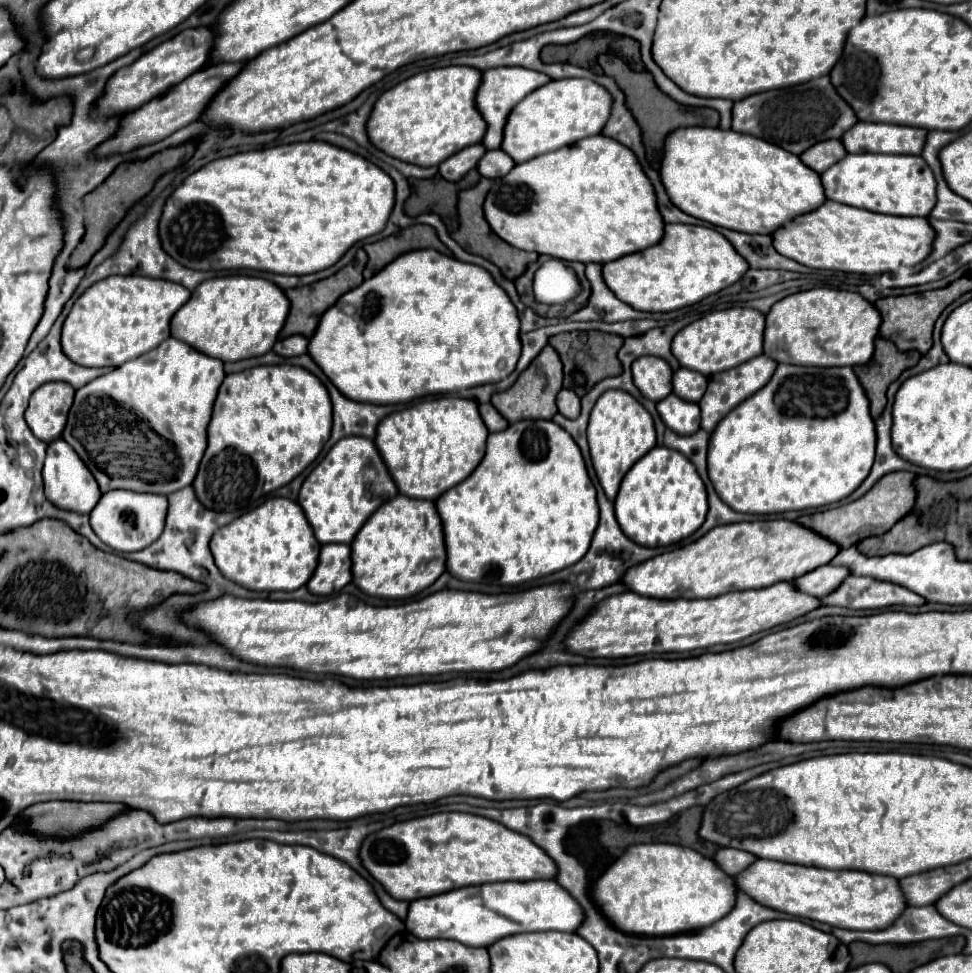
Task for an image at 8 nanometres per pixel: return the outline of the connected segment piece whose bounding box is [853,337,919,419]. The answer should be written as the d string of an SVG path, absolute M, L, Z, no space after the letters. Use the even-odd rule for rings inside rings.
M877 337L875 341L875 355L869 363L857 365L855 375L859 377L869 403L871 403L871 417L877 419L887 403L887 387L909 367L913 367L919 359L917 351L901 353L893 341Z

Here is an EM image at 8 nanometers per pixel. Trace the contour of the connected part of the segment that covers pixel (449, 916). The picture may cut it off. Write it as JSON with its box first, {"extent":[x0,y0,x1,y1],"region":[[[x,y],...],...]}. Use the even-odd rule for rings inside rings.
{"extent":[405,881,583,947],"region":[[[507,881],[495,885],[469,885],[451,893],[413,901],[405,927],[417,939],[455,939],[471,947],[487,947],[493,941],[527,931],[575,931],[583,911],[555,881]]]}

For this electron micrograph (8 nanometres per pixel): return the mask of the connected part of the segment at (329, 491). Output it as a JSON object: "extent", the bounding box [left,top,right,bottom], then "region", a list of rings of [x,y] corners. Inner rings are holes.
{"extent":[299,437,397,543],"region":[[[343,437],[309,473],[299,491],[303,507],[319,543],[351,543],[367,517],[397,495],[397,487],[383,463],[375,441],[367,437]]]}

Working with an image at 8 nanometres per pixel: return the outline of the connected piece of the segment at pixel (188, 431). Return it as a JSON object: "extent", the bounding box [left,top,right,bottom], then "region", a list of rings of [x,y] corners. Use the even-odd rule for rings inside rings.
{"extent":[63,337,225,495],"region":[[[169,337],[157,349],[123,363],[107,375],[97,377],[75,393],[63,439],[77,451],[81,461],[97,479],[101,493],[111,489],[129,489],[141,493],[169,495],[193,483],[205,447],[207,425],[211,421],[213,401],[225,377],[223,363],[195,351],[183,341]]]}

